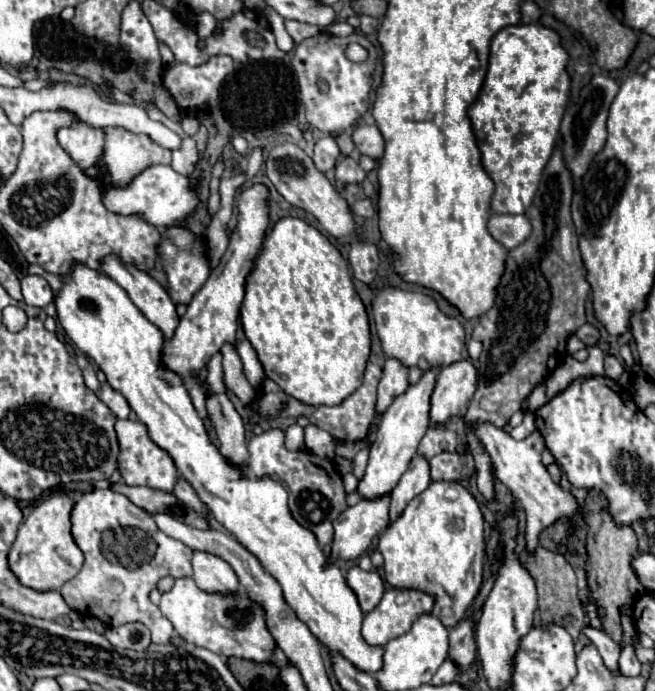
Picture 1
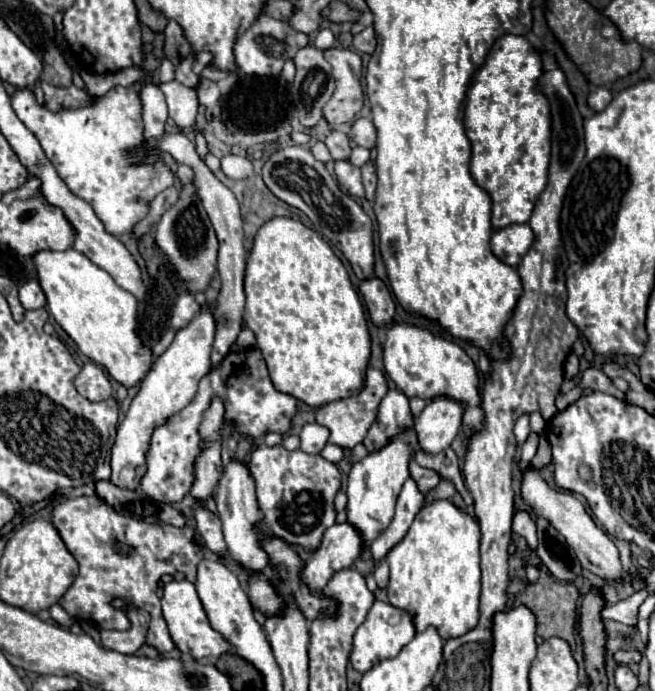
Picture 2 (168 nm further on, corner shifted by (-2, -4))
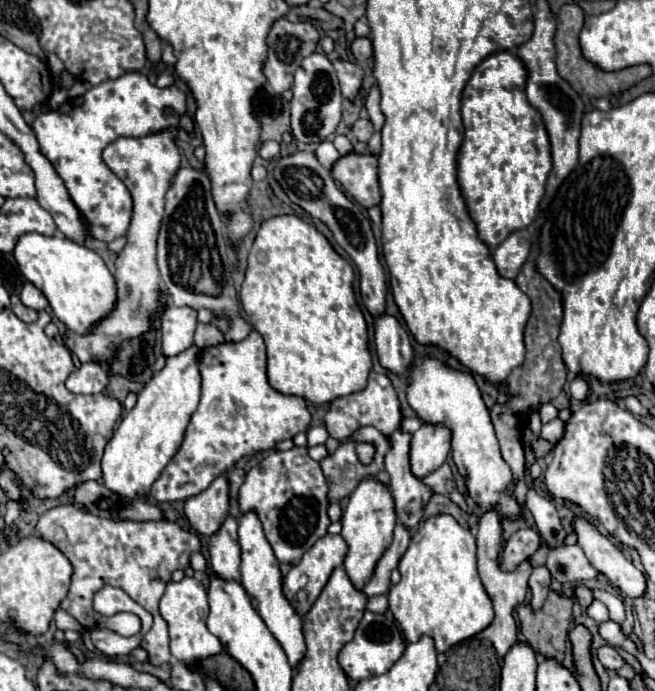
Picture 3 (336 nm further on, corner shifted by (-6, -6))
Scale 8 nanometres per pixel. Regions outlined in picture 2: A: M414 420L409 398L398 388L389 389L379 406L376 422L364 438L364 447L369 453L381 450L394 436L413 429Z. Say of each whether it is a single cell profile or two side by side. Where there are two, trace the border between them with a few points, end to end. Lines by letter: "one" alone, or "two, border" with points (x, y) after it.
A: one

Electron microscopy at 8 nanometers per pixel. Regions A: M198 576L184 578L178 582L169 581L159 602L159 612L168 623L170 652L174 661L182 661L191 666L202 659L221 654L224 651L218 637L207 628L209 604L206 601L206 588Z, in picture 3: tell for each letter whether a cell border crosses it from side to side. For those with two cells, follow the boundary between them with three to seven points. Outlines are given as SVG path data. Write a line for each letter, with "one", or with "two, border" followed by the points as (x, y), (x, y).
A: one

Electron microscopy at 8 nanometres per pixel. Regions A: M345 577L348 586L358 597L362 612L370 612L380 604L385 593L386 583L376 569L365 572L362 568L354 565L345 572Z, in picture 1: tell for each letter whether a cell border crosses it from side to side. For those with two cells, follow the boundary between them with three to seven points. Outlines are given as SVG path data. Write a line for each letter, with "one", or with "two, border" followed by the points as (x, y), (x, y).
A: one

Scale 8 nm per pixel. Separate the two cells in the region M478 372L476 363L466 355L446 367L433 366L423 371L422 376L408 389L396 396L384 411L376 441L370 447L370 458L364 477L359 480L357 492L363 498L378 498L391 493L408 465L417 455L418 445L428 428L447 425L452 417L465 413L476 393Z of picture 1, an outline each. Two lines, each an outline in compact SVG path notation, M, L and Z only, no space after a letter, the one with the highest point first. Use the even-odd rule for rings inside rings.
M466 355L461 360L441 367L431 396L430 424L447 425L452 417L465 413L476 393L476 363Z
M433 366L423 371L422 376L414 384L409 383L408 389L396 396L387 410L384 411L380 428L376 433L376 441L370 447L370 458L364 477L359 480L357 492L363 498L378 498L391 493L408 465L417 455L418 445L422 437L431 427L430 408L431 396L436 387L441 367Z

